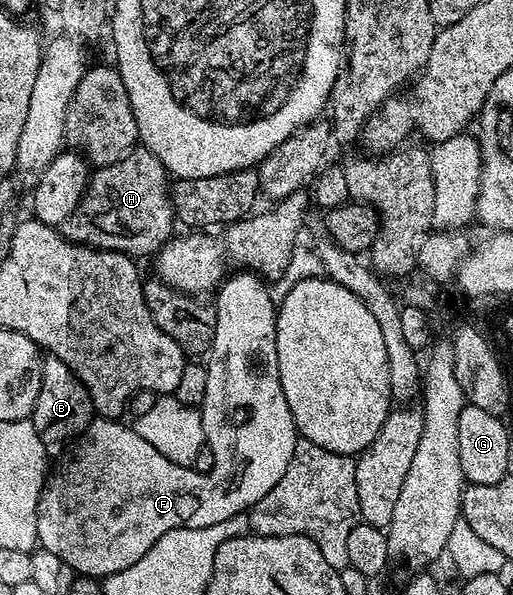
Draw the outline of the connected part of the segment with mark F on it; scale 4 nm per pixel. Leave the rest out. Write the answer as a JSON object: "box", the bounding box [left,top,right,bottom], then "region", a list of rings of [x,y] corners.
{"box":[37,273,298,577],"region":[[[232,273],[220,284],[214,295],[214,298],[216,298],[214,300],[216,332],[214,333],[211,352],[206,359],[208,368],[206,397],[198,408],[202,429],[204,430],[205,444],[214,453],[211,471],[198,471],[191,466],[170,461],[166,457],[162,457],[162,453],[158,453],[158,449],[154,449],[150,445],[150,441],[142,441],[142,437],[138,437],[138,433],[131,426],[123,427],[123,422],[115,419],[96,417],[93,418],[92,424],[84,430],[83,435],[79,436],[71,444],[71,447],[73,446],[72,452],[57,465],[56,472],[54,472],[54,467],[51,474],[47,476],[40,499],[37,502],[38,543],[43,550],[54,553],[57,557],[62,557],[62,561],[66,561],[66,565],[70,565],[70,569],[77,576],[107,577],[118,573],[122,569],[130,569],[130,565],[134,565],[140,557],[147,553],[164,533],[179,527],[217,525],[218,522],[240,517],[243,511],[245,514],[258,501],[262,501],[262,497],[266,497],[266,493],[270,493],[270,489],[274,489],[274,485],[278,485],[278,481],[282,481],[282,473],[286,473],[286,465],[290,465],[290,457],[294,457],[298,432],[294,417],[290,413],[290,405],[286,405],[286,393],[282,393],[282,381],[278,373],[278,341],[276,340],[276,313],[278,307],[274,299],[272,303],[272,295],[263,285],[265,286],[261,276],[251,273]]]}

